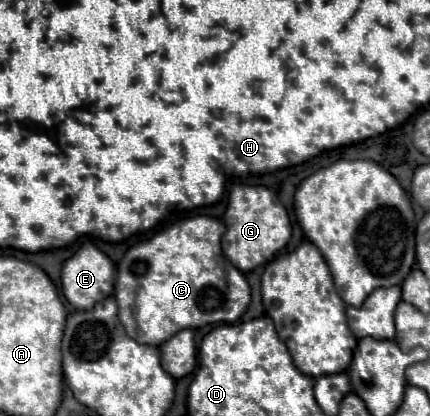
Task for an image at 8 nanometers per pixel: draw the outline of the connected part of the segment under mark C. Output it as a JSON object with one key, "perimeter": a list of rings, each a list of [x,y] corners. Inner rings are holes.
{"perimeter":[[[192,216],[166,226],[146,242],[134,244],[130,250],[126,250],[126,254],[118,262],[114,298],[120,308],[120,322],[132,340],[140,344],[160,346],[164,340],[168,340],[168,336],[174,336],[184,328],[200,328],[218,322],[232,324],[244,314],[250,304],[250,286],[244,274],[234,268],[222,254],[220,238],[224,232],[226,228],[220,220],[210,216]]]}

